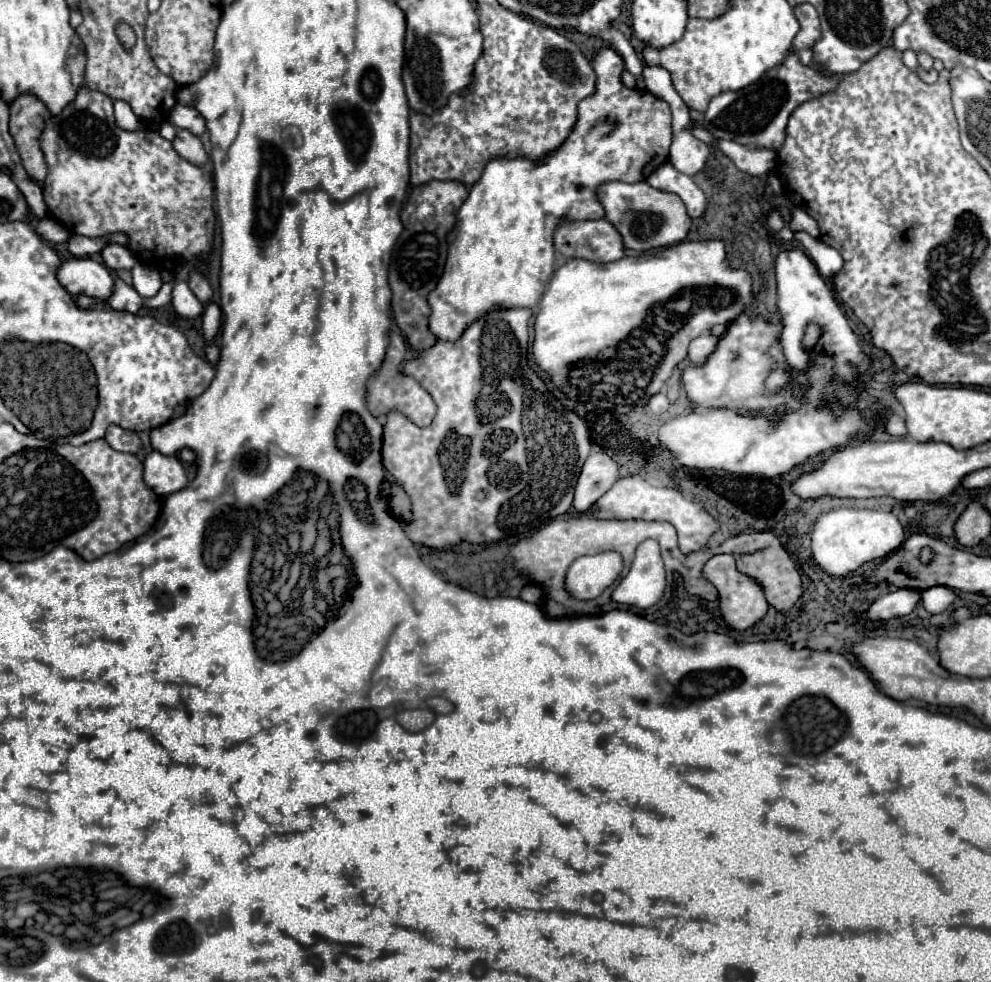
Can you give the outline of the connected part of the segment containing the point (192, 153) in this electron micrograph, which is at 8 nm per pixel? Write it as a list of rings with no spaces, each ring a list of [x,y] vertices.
[[[183,128],[177,130],[177,136],[173,140],[173,148],[177,150],[177,154],[185,160],[189,160],[195,166],[205,166],[209,162],[209,154],[205,152],[201,140],[197,136],[193,136],[191,132],[185,132]]]

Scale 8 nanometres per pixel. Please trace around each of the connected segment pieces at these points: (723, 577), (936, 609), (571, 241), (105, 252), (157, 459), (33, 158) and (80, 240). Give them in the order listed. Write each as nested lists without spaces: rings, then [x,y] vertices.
[[[715,554],[713,558],[709,558],[703,566],[703,576],[717,588],[719,602],[721,602],[721,614],[731,628],[747,630],[767,614],[769,602],[765,598],[763,586],[753,576],[737,570],[733,554]]]
[[[931,586],[931,588],[921,592],[923,606],[931,614],[945,612],[955,602],[955,598],[957,598],[957,594],[951,588],[947,588],[947,586]]]
[[[605,218],[585,222],[563,222],[555,230],[555,248],[563,256],[587,260],[613,262],[625,256],[621,234]]]
[[[121,244],[105,246],[101,250],[101,258],[103,258],[105,266],[113,268],[113,270],[131,270],[137,261],[133,252],[129,252],[129,248],[121,246]]]
[[[149,452],[145,458],[145,484],[159,496],[169,496],[187,486],[183,464],[177,456],[165,456],[161,452]]]
[[[19,96],[11,106],[9,130],[15,140],[17,152],[29,178],[35,182],[43,182],[47,176],[47,164],[41,152],[41,132],[45,128],[45,104],[41,104],[35,96]]]
[[[73,234],[69,240],[67,240],[67,248],[69,252],[75,256],[75,258],[85,258],[85,256],[95,256],[103,244],[107,240],[93,240],[93,238],[87,238],[87,236],[77,236]]]

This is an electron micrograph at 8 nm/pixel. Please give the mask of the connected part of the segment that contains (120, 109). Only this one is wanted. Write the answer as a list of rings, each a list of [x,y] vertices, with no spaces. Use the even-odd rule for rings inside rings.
[[[115,100],[113,108],[115,108],[115,120],[117,120],[119,128],[125,128],[125,130],[139,130],[141,128],[141,120],[137,120],[137,116],[133,114],[133,110],[129,108],[127,102]]]

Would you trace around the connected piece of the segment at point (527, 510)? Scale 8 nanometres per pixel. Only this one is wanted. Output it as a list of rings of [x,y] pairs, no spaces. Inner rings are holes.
[[[511,308],[511,310],[493,310],[491,314],[479,318],[477,322],[473,322],[463,336],[457,342],[437,342],[435,346],[423,350],[417,358],[411,358],[405,362],[403,366],[403,374],[405,376],[413,376],[435,400],[437,404],[437,414],[433,418],[433,422],[425,428],[415,426],[405,414],[401,414],[399,410],[391,410],[385,416],[385,434],[383,434],[383,466],[387,468],[387,472],[395,478],[395,482],[407,492],[407,496],[411,498],[411,512],[413,518],[411,520],[401,520],[401,528],[405,530],[405,534],[415,542],[415,544],[423,544],[429,548],[447,548],[459,542],[469,542],[469,544],[493,544],[499,540],[507,540],[507,538],[523,538],[523,536],[531,536],[533,532],[537,532],[539,528],[543,528],[549,520],[565,514],[571,508],[573,502],[573,490],[575,490],[575,480],[581,472],[581,466],[585,462],[585,458],[589,456],[591,450],[591,438],[589,438],[589,430],[587,430],[587,422],[585,418],[581,418],[577,412],[567,410],[545,386],[543,378],[529,366],[525,354],[529,354],[529,318],[531,318],[531,310],[529,308]],[[483,396],[485,398],[485,406],[489,406],[489,410],[505,410],[509,414],[487,422],[485,418],[481,418],[479,408],[477,408],[477,398]]]

